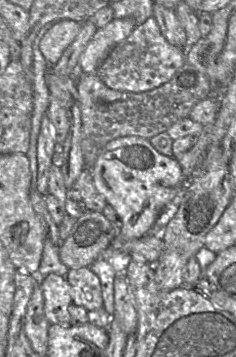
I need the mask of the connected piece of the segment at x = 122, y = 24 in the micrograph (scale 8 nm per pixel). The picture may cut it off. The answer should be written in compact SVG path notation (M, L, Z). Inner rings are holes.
M133 18L113 19L104 28L98 29L79 58L82 75L95 74L110 51L126 39L137 24Z

